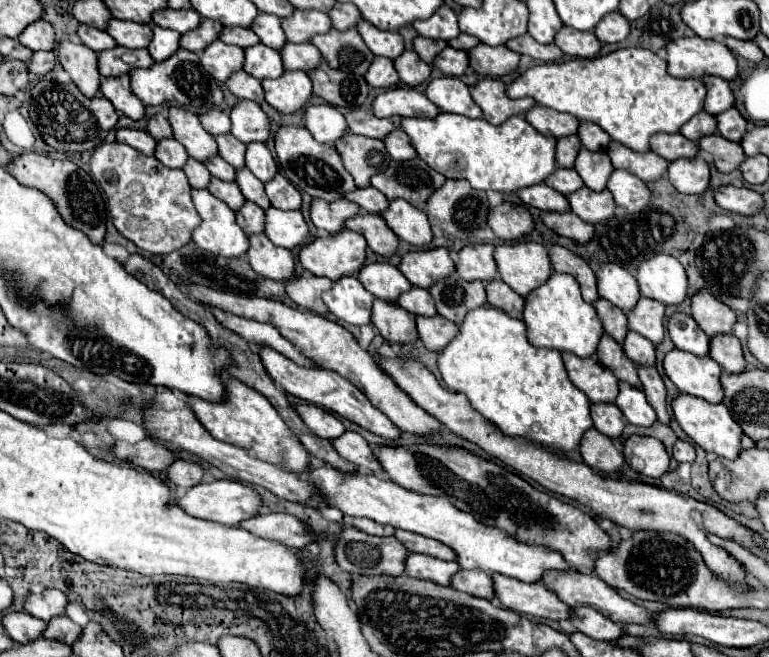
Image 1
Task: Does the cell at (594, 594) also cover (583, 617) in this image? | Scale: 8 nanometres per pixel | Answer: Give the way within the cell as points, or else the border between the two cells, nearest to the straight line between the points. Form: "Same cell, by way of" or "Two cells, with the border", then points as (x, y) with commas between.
Two cells, with the border (571, 608), (593, 607), (593, 609), (596, 609), (597, 611), (599, 611), (599, 613), (602, 613), (611, 621), (623, 625)

